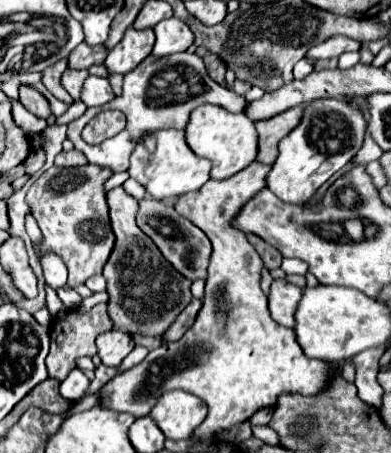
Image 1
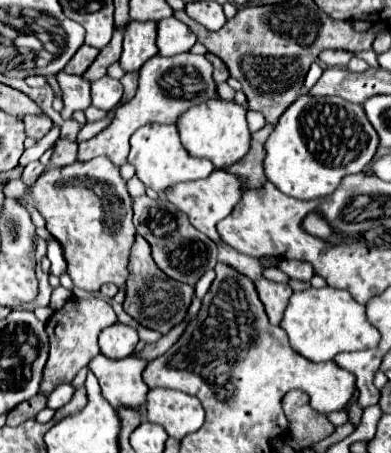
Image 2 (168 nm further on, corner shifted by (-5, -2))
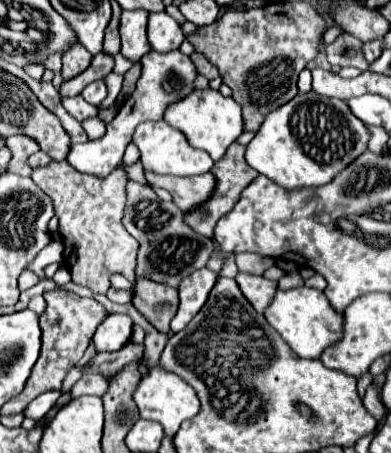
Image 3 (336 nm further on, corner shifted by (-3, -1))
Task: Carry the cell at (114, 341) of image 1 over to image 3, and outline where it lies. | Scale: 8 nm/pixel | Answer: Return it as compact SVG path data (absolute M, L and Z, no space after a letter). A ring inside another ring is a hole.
M110 314L94 334L96 352L116 352L130 342L132 320L126 314Z

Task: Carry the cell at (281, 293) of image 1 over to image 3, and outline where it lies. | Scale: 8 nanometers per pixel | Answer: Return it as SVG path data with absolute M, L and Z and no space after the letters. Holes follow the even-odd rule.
M240 272L236 276L236 282L238 282L242 294L252 302L252 306L260 314L270 306L274 294L278 292L278 284L268 280L268 278L264 278L264 276L254 276L254 274Z

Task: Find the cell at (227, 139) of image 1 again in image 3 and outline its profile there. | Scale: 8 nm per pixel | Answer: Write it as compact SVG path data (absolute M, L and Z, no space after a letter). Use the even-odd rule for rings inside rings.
M212 88L194 90L188 98L168 106L164 120L176 130L180 130L186 136L190 146L206 150L214 160L220 160L226 154L228 146L236 142L236 138L244 130L244 118L242 118L240 104L236 104L234 98L226 98L218 90L212 90Z

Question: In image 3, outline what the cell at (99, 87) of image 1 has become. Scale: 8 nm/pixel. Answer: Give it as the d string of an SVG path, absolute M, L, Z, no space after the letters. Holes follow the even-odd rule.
M104 80L92 82L92 84L88 84L88 86L82 90L82 96L84 96L90 104L94 104L94 106L100 106L100 102L106 98L106 94L108 94L108 88L106 88Z

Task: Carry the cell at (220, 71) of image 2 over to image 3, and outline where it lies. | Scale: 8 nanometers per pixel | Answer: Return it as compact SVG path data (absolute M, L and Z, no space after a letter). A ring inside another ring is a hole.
M194 52L192 56L192 62L196 64L196 68L198 68L198 72L202 74L202 76L206 76L208 80L212 80L212 78L218 78L220 76L220 72L216 70L216 66L212 64L212 62L208 62L202 54L198 54L198 52Z

